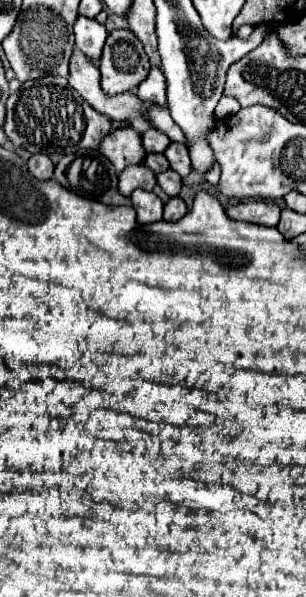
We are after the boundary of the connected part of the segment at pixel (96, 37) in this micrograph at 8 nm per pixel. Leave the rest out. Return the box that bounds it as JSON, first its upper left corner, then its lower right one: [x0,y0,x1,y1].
[74,17,108,63]

